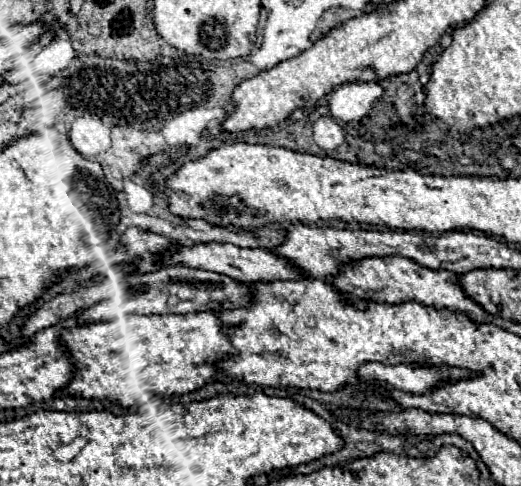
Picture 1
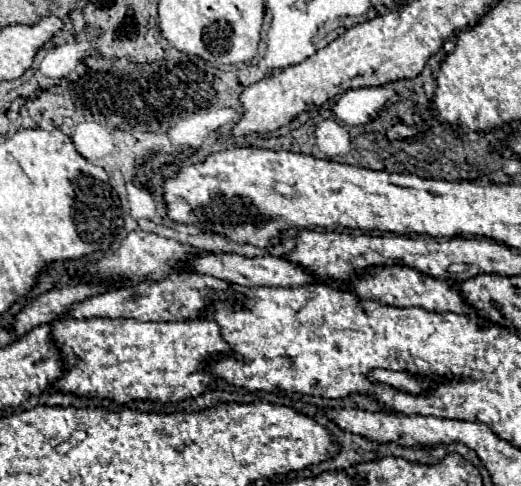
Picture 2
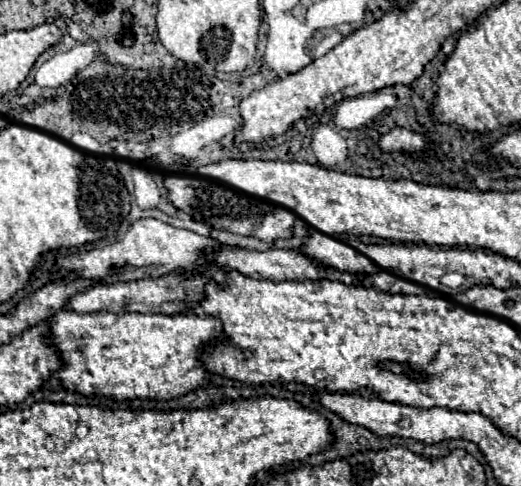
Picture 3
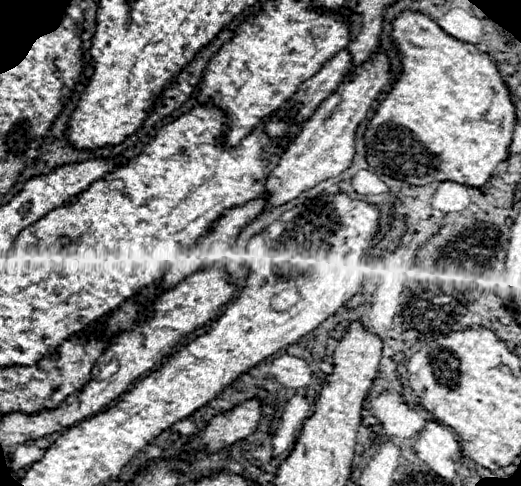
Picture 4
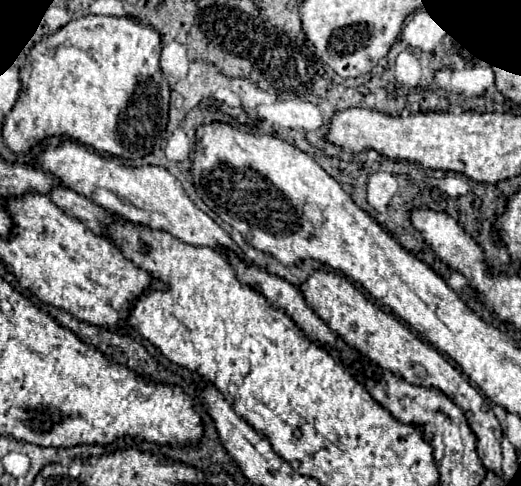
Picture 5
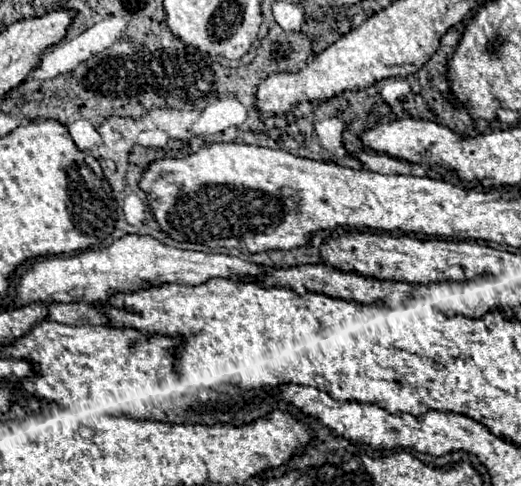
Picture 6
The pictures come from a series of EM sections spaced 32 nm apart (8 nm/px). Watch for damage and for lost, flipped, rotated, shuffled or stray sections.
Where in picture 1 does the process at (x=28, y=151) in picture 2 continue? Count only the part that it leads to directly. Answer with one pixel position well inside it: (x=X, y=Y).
(x=40, y=211)

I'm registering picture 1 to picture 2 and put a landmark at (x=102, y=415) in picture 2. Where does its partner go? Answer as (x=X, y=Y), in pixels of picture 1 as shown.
(x=105, y=421)

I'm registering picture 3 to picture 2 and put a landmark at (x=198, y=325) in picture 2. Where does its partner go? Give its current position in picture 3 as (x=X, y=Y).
(x=201, y=318)

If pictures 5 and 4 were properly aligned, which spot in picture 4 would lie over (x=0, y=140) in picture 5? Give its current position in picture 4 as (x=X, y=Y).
(x=411, y=11)

